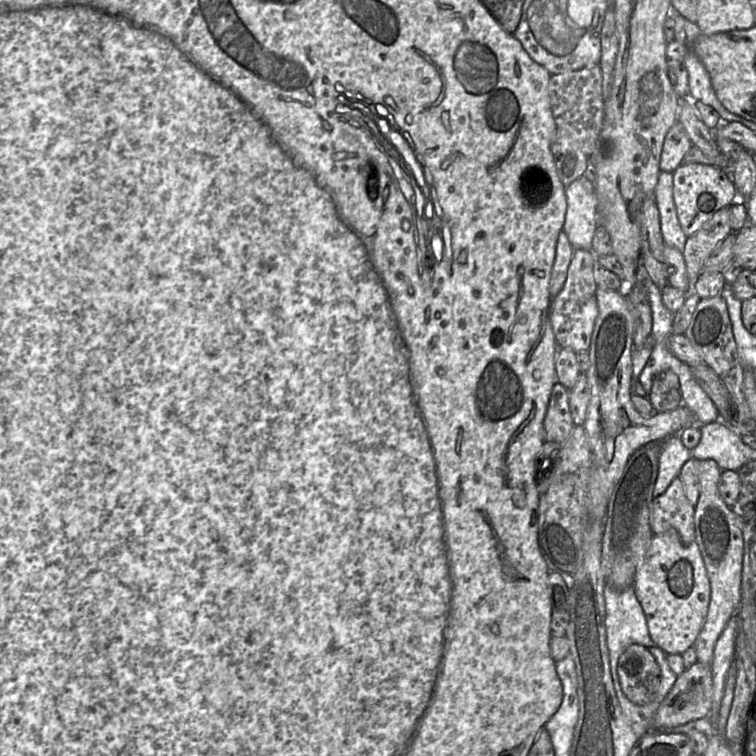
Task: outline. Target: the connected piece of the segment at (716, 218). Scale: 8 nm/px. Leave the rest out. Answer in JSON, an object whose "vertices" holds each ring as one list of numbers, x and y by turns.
{"vertices":[[730,207,717,211,695,234,688,237,682,252,691,288,703,272,710,254,730,234]]}

